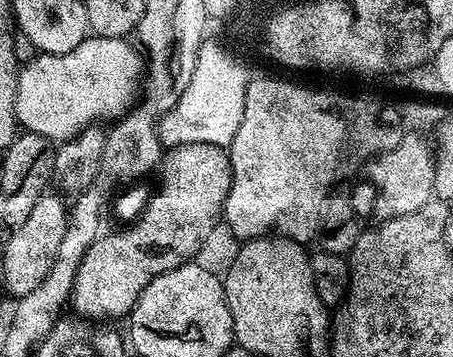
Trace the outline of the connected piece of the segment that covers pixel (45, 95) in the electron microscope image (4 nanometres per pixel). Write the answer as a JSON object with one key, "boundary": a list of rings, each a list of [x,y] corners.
{"boundary":[[[88,37],[77,45],[77,49],[69,49],[69,53],[36,54],[20,68],[16,122],[26,132],[35,132],[60,143],[98,124],[101,121],[98,119],[122,119],[136,106],[145,75],[144,56],[127,42],[126,38]]]}

